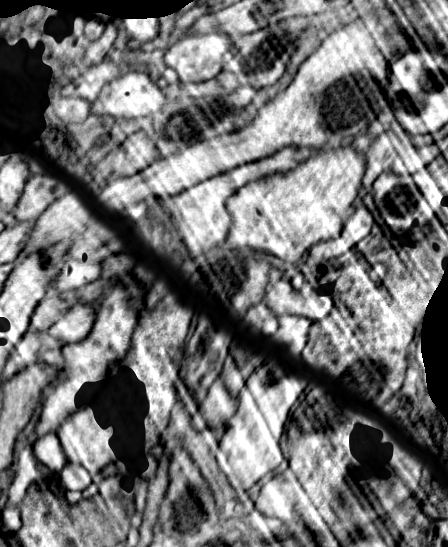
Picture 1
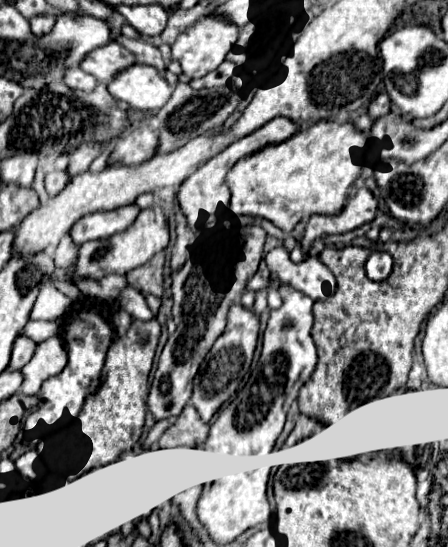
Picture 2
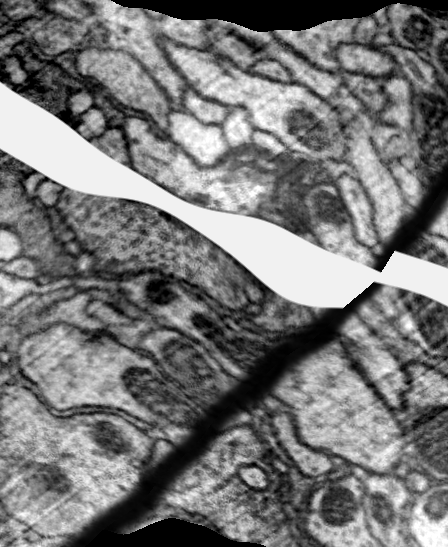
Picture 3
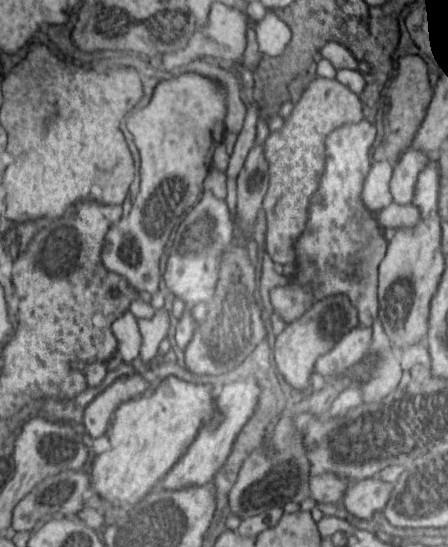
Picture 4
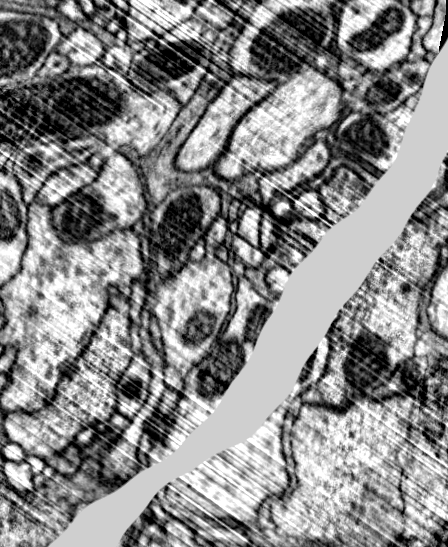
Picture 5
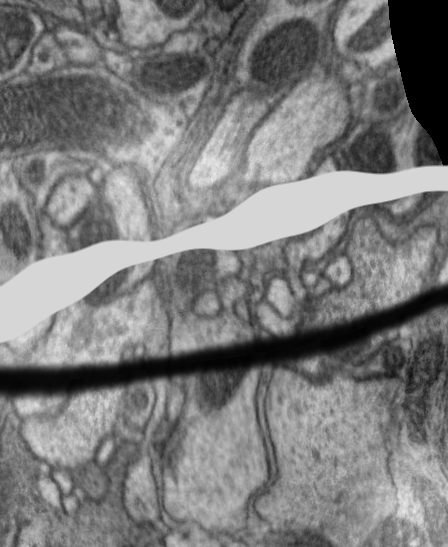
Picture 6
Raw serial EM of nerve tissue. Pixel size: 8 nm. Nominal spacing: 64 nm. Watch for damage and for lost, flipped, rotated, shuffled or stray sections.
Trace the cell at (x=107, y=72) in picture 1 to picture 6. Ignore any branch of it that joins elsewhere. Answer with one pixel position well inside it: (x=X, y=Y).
(x=83, y=48)

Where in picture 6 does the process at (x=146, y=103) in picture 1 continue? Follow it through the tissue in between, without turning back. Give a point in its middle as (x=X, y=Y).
(x=121, y=64)

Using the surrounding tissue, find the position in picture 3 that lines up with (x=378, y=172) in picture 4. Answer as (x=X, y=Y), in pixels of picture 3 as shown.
(x=184, y=130)

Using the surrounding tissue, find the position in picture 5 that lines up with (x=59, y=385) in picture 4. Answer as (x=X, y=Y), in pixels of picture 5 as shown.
(x=349, y=198)

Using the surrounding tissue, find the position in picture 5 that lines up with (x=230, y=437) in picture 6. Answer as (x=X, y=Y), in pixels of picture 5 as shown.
(x=249, y=449)

